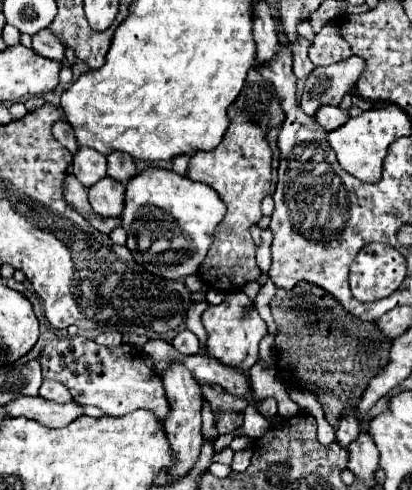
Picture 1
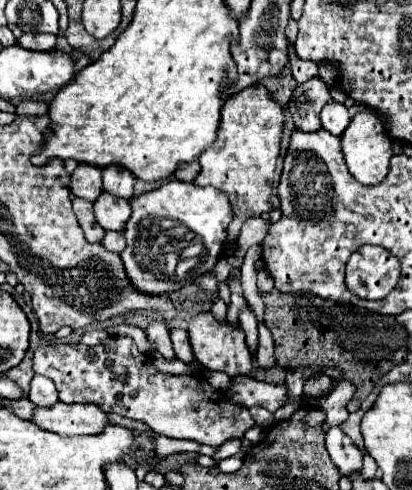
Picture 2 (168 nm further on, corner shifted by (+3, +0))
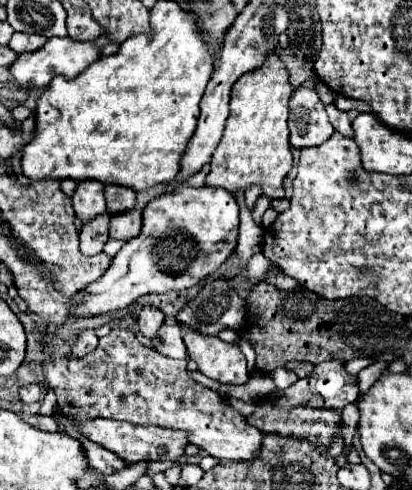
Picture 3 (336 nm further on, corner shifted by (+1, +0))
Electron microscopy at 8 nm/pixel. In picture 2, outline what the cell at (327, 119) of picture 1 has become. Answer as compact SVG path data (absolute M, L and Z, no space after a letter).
M329 101L323 111L321 111L321 123L323 123L323 129L327 129L329 133L333 135L341 135L345 131L345 127L349 125L349 113L347 113L347 107L343 103L337 103L337 101Z

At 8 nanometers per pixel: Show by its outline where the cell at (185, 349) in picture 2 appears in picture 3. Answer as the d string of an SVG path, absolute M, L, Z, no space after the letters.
M165 323L159 329L157 337L153 339L153 349L173 359L187 359L187 349L177 323Z

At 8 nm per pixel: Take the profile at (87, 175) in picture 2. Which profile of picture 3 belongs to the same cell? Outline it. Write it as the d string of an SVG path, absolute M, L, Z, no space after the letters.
M81 181L73 193L73 209L81 221L89 221L95 215L105 213L105 197L99 181Z

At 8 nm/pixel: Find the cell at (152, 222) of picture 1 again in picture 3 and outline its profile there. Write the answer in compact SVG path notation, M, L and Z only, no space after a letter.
M187 183L177 189L153 197L143 209L141 233L125 241L123 249L113 257L107 273L83 289L73 299L73 317L103 315L127 307L135 299L149 293L185 291L201 279L219 269L237 245L239 207L235 197L217 187L189 187Z

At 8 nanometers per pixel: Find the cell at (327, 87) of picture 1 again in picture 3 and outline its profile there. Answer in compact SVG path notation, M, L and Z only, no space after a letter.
M299 87L289 99L289 129L291 147L321 145L333 133L325 107L315 89Z

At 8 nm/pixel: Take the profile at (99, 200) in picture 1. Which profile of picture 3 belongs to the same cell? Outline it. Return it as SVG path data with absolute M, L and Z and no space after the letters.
M131 209L129 213L117 213L117 217L111 217L109 221L109 235L121 241L137 237L139 231L141 231L141 211L137 209Z

